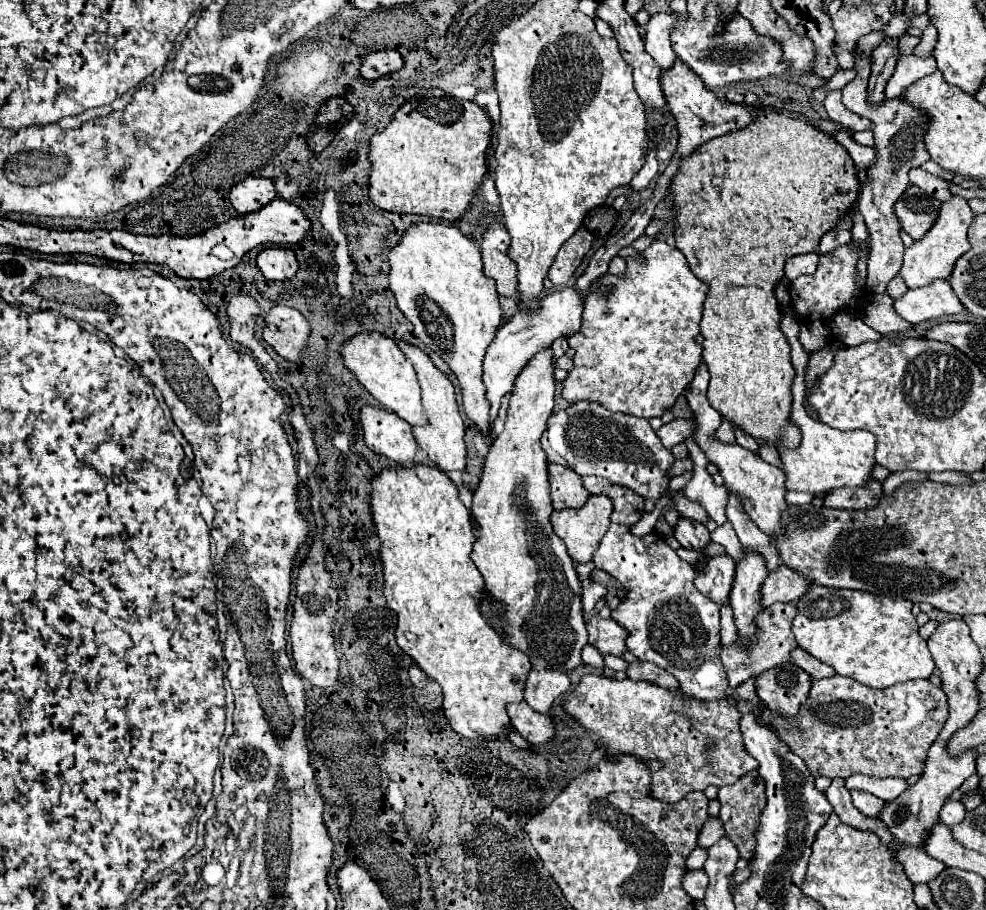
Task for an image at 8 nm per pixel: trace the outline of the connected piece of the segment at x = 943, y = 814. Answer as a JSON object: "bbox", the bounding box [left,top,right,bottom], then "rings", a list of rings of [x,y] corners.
{"bbox":[940,801,964,825],"rings":[[[946,801],[946,807],[942,807],[940,811],[940,821],[944,825],[954,825],[954,823],[962,823],[964,819],[964,805],[960,801]]]}

